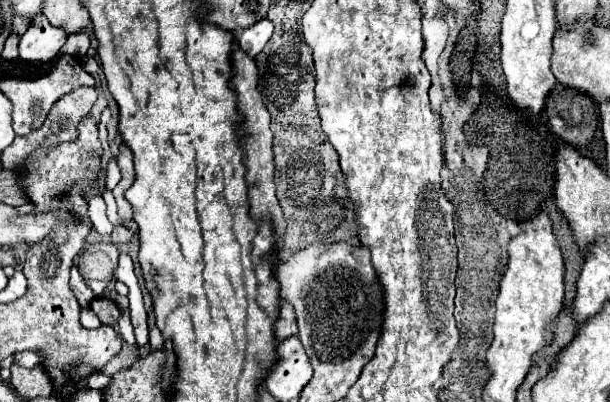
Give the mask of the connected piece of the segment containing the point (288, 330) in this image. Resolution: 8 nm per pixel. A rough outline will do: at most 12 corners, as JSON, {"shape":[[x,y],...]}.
{"shape":[[288,301],[280,307],[280,319],[276,321],[276,337],[298,333],[296,315]]}

